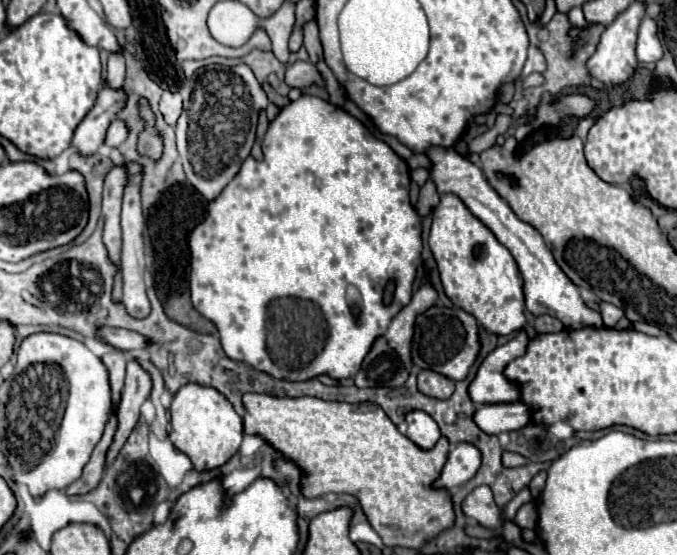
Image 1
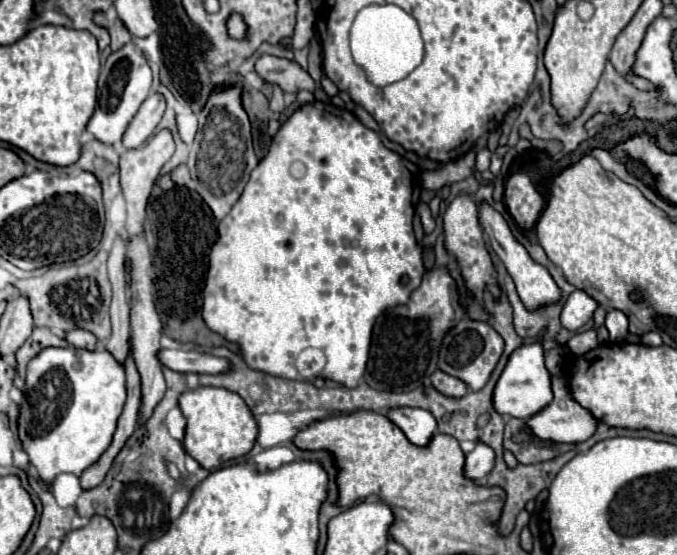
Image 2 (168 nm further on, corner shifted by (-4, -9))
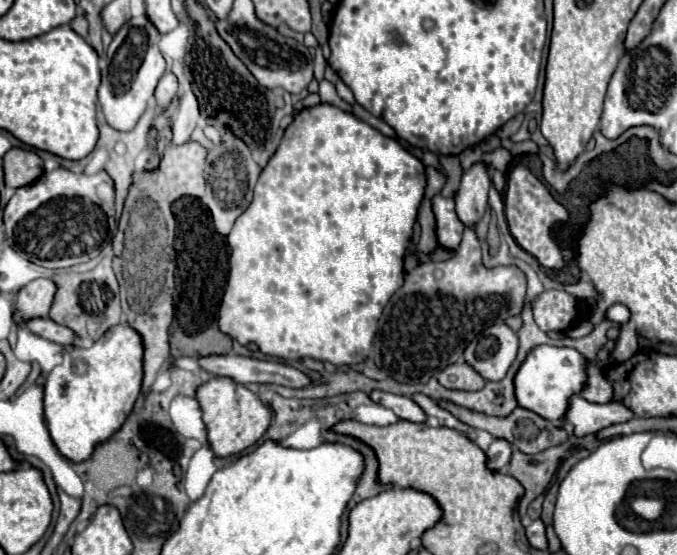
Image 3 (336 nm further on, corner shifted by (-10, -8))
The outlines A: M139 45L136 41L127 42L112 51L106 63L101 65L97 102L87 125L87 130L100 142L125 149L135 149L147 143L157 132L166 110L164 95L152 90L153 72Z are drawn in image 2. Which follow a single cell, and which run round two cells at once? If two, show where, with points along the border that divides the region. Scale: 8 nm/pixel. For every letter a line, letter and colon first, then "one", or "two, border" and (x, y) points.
A: two, border (152, 90), (123, 131), (120, 144)

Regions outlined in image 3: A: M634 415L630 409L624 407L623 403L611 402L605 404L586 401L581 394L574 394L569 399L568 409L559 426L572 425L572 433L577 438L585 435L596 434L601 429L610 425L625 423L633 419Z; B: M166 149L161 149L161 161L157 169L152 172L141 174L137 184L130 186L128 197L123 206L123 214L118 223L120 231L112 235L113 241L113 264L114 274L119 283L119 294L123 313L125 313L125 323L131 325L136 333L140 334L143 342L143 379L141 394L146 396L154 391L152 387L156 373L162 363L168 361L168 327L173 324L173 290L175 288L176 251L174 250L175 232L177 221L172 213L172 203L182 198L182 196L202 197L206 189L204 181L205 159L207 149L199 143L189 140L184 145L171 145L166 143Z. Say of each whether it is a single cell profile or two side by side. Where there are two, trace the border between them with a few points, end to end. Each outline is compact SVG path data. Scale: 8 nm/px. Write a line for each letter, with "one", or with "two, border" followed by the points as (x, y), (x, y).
A: one
B: one

